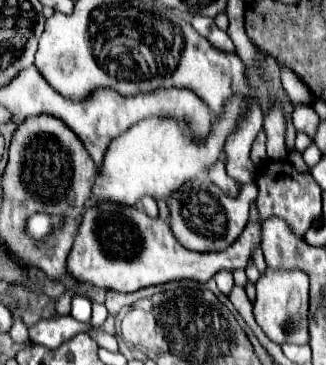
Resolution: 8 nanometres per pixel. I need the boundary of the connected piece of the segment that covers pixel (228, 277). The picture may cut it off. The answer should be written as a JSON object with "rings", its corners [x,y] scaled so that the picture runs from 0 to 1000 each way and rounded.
{"rings":[[[669,745],[663,756],[656,756],[656,767],[663,767],[663,778],[669,778],[669,789],[675,789],[675,800],[681,805],[706,805],[706,795],[712,795],[712,784],[718,784],[718,767],[712,767],[712,751],[706,745]]]}

